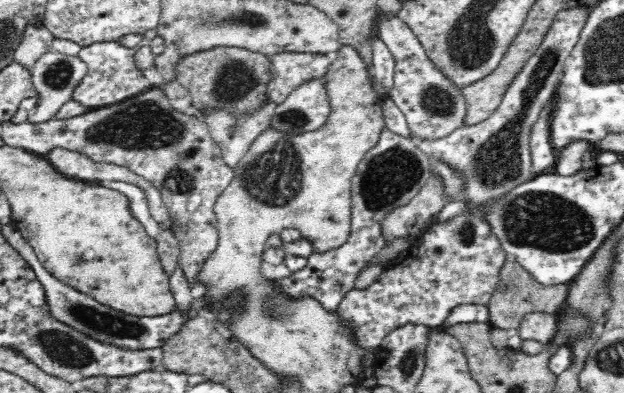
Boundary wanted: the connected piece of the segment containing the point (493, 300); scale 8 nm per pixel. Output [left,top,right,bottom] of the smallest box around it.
[487,255,569,330]

